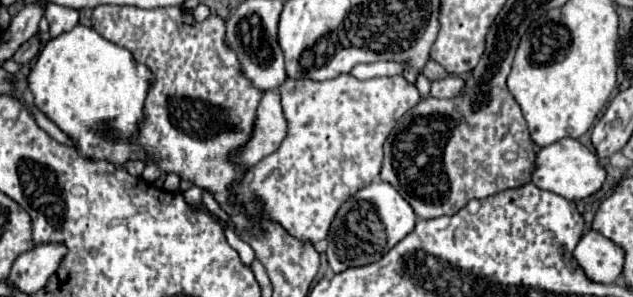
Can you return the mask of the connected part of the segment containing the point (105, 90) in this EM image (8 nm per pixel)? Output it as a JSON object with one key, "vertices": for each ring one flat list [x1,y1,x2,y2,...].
{"vertices":[[77,24,71,32,51,38,41,48,39,58,29,74,29,88,33,92,35,106,73,140,73,146,83,158,93,158,93,160,101,158,101,160,111,162,113,166,123,168,129,160,135,160,135,162,153,160,147,154,147,150,143,150,143,146,133,142,133,136,137,134,139,124,145,118,143,106,145,106,147,90,151,88,151,78,153,78,151,70,135,62,129,50,105,40,93,28]]}

